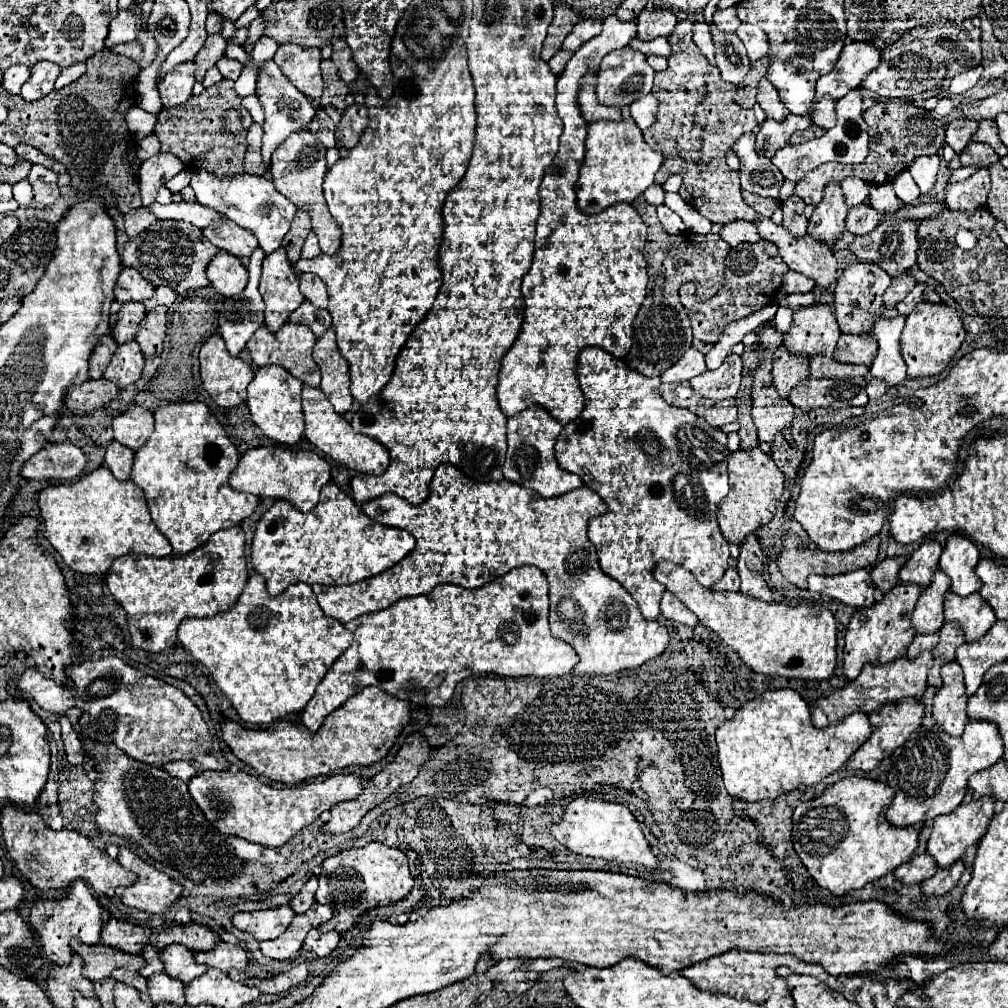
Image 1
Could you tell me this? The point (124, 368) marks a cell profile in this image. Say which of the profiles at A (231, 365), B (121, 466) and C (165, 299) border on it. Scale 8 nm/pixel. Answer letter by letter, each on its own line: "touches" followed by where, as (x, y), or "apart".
A: apart
B: apart
C: apart

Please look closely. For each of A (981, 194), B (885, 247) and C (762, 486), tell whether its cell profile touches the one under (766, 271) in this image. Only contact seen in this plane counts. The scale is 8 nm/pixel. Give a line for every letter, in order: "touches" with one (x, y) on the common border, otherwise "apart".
A: apart
B: apart
C: apart

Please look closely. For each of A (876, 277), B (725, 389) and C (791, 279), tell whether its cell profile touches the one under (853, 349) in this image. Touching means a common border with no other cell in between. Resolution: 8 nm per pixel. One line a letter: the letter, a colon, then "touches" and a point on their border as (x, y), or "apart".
A: touches (854, 333)
B: apart
C: apart

